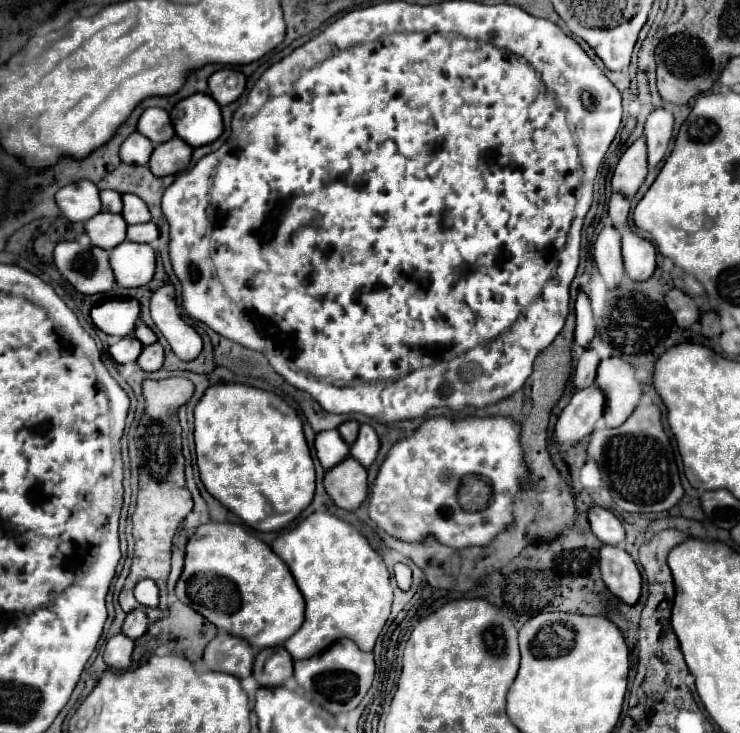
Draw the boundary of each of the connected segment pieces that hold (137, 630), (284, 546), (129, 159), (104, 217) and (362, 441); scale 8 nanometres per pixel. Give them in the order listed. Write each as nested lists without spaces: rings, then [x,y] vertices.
[[[134,609],[132,613],[126,615],[126,621],[124,621],[124,627],[122,627],[122,633],[130,639],[138,639],[146,633],[148,629],[148,619],[146,619],[146,613],[142,609]]]
[[[312,513],[308,515],[296,529],[280,535],[274,545],[274,553],[288,565],[292,571],[304,599],[306,599],[306,619],[298,633],[294,633],[286,643],[284,649],[292,653],[294,661],[302,661],[304,657],[314,657],[328,649],[328,645],[340,639],[352,639],[364,651],[372,651],[374,643],[386,625],[392,609],[394,589],[390,583],[390,573],[382,561],[382,557],[368,545],[366,537],[362,537],[352,525],[340,521],[328,513]]]
[[[136,131],[122,143],[120,159],[122,163],[128,163],[128,165],[148,165],[152,151],[154,151],[152,141],[148,141],[148,137]]]
[[[98,213],[84,227],[86,227],[86,233],[92,245],[100,249],[114,249],[116,245],[120,245],[126,239],[128,223],[124,221],[122,215]]]
[[[366,423],[360,425],[360,435],[356,443],[350,447],[350,455],[354,455],[364,467],[368,467],[374,463],[378,449],[380,449],[380,443],[378,443],[376,431]]]

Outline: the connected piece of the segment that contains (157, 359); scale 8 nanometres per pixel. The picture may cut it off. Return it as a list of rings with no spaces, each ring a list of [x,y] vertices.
[[[154,343],[154,345],[144,347],[136,363],[138,363],[144,371],[148,371],[148,373],[162,369],[162,365],[164,365],[164,349],[162,349],[162,345],[160,345],[160,343]]]

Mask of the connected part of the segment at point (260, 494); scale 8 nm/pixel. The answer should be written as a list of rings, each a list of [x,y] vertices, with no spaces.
[[[212,385],[194,409],[194,441],[200,479],[206,491],[228,511],[236,513],[250,529],[280,531],[288,527],[314,497],[314,463],[298,413],[278,395],[246,385]]]

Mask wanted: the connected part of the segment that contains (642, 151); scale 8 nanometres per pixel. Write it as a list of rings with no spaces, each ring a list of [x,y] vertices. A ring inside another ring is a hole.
[[[638,139],[620,157],[614,177],[612,177],[612,191],[624,193],[624,197],[630,199],[636,195],[636,191],[644,183],[646,175],[648,175],[646,143],[644,143],[644,139]]]

